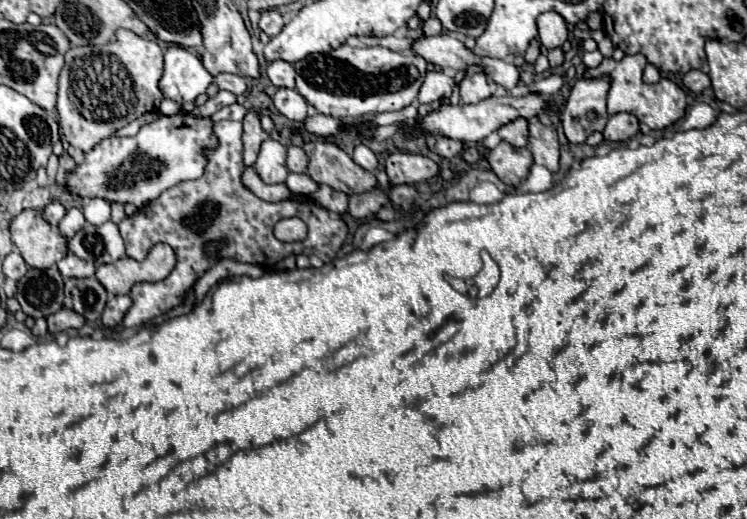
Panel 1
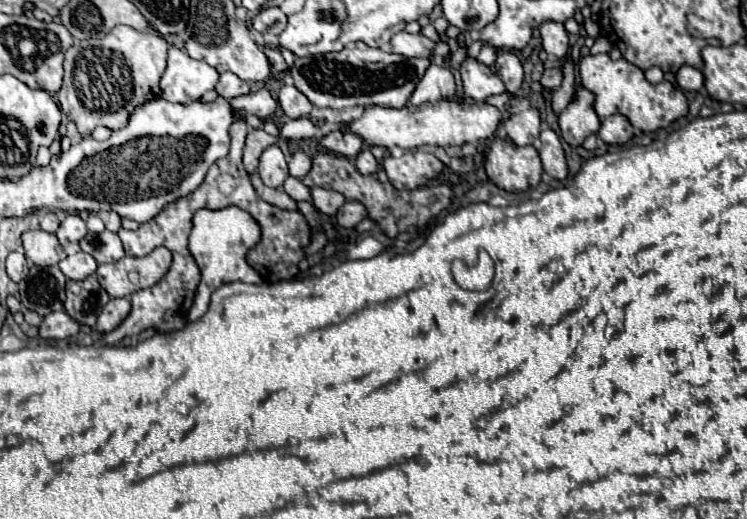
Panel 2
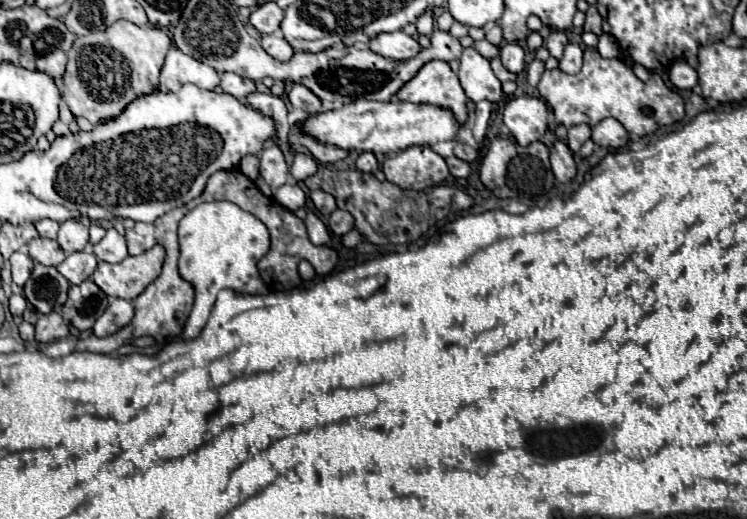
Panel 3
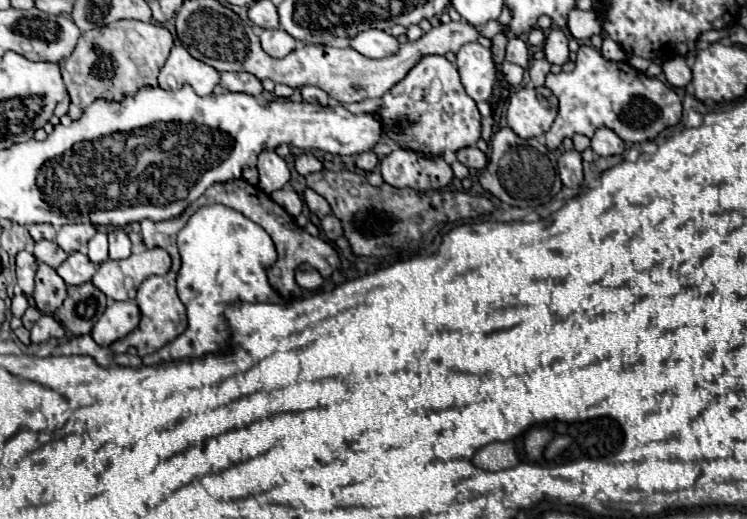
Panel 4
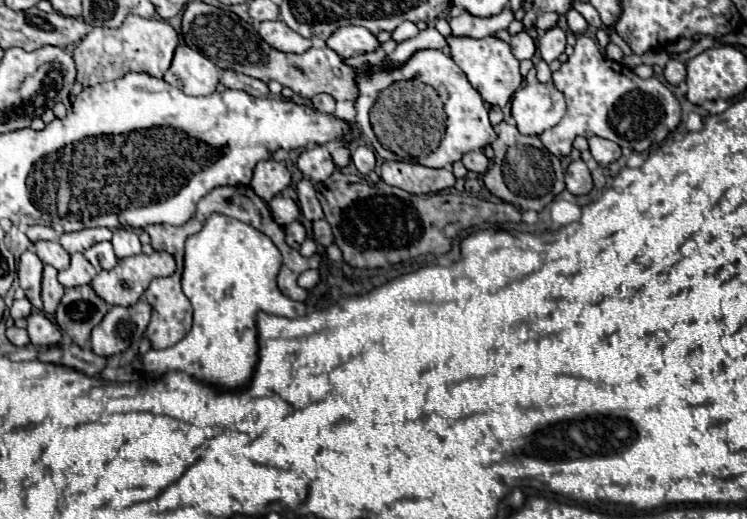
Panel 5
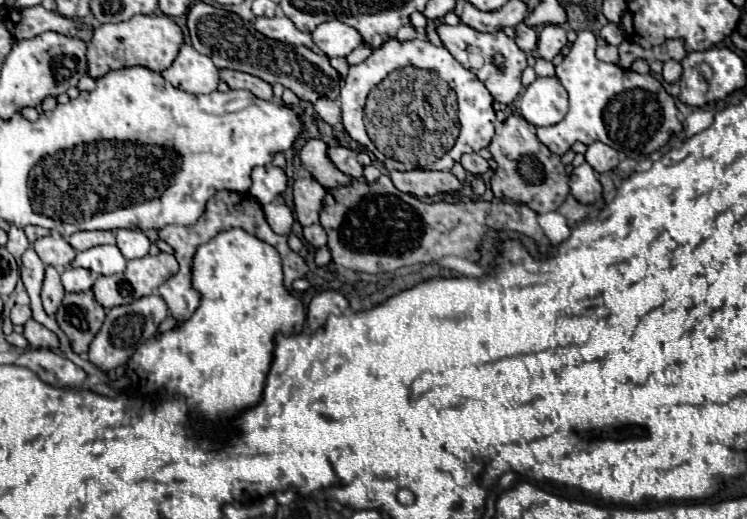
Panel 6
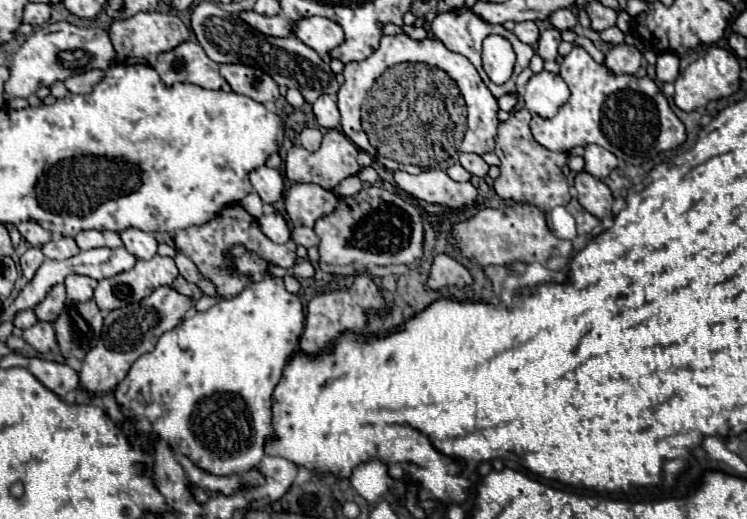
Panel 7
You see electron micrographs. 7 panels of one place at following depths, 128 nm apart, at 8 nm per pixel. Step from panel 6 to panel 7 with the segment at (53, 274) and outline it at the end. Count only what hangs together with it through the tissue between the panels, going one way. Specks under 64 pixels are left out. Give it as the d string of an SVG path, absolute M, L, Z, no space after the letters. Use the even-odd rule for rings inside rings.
M56 284L52 286L52 290L46 294L46 298L34 308L38 320L44 320L44 322L54 322L60 312L64 310L64 302L66 302L66 290L64 290L64 284Z

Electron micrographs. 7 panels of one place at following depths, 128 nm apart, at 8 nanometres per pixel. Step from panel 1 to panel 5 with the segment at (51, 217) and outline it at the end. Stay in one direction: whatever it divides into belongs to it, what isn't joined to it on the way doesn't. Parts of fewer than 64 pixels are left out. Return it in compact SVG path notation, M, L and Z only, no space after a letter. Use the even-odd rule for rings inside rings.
M28 226L26 228L26 236L32 242L38 242L38 240L56 240L56 232L50 226Z

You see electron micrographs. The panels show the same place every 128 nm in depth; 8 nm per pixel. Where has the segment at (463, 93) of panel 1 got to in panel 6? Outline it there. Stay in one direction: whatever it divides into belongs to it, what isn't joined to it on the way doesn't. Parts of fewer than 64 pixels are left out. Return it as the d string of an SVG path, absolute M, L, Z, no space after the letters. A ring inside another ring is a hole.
M440 24L438 26L438 36L442 40L442 44L448 48L448 52L470 72L476 74L476 78L488 88L488 92L492 94L494 100L502 102L502 104L512 104L522 88L520 84L520 76L522 70L526 68L526 54L520 52L520 48L516 46L516 42L512 38L508 38L504 32L492 32L492 34L482 34L476 32L474 28L468 28L466 24L458 24L458 26L448 26L448 24ZM500 54L504 58L504 66L498 68L494 64L494 56Z

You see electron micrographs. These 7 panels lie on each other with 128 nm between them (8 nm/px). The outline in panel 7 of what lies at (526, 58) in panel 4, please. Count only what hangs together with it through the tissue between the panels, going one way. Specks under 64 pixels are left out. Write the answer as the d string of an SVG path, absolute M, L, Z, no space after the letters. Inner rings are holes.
M520 22L520 24L516 24L514 26L514 34L524 44L536 46L536 42L538 42L538 26L534 22Z

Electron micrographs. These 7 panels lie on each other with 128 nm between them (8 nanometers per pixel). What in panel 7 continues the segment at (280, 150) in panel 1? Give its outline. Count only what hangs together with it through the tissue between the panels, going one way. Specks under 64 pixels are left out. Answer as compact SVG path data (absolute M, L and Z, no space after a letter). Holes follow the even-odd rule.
M260 166L250 172L250 182L252 182L254 190L258 192L258 196L262 198L262 202L274 204L276 200L280 200L282 190L284 190L284 182L282 182L282 176L278 170L268 168L268 166Z

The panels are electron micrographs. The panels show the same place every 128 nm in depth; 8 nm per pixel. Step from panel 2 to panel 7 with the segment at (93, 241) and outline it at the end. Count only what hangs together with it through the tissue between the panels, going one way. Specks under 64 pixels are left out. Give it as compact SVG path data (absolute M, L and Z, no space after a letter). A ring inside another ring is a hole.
M126 228L120 232L120 238L122 238L124 248L136 258L150 260L156 254L158 242L150 232L142 232L138 228Z

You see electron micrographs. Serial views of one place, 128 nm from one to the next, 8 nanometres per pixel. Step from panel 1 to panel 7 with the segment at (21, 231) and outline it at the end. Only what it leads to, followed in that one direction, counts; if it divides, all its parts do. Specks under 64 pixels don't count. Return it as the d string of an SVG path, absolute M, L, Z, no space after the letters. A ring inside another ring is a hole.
M52 236L52 240L42 246L42 254L54 260L72 258L76 256L76 252L80 252L80 248L76 246L74 238L64 238L64 236Z

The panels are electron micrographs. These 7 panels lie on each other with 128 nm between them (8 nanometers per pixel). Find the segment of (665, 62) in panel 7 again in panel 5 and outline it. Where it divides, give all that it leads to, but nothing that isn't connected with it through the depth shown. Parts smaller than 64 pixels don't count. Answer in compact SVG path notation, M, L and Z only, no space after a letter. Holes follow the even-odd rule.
M670 58L668 64L666 64L666 68L664 68L664 78L672 86L678 86L686 78L686 66L684 66L684 62L680 62L678 58Z

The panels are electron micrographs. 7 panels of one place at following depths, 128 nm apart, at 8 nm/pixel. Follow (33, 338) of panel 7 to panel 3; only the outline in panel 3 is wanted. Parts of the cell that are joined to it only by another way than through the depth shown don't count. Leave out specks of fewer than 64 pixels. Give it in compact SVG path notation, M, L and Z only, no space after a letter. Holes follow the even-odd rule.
M58 312L42 314L36 322L36 340L38 342L54 342L60 338L66 338L68 334L70 334L68 324L64 322L62 314L58 314Z

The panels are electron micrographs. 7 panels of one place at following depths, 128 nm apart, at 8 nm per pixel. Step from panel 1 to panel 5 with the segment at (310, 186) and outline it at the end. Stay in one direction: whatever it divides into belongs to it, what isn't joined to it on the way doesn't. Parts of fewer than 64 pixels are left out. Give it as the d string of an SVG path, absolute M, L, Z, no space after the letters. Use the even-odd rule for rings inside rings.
M276 196L272 198L270 202L270 210L272 210L272 216L278 224L290 224L298 218L300 210L298 210L298 204L292 200L292 198L286 198L286 196Z

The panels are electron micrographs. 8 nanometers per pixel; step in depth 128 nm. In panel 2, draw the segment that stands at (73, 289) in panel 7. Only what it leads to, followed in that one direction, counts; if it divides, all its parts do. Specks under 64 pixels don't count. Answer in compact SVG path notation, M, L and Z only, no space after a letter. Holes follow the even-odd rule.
M76 252L60 262L60 270L70 280L84 280L84 278L92 276L96 272L96 268L98 268L96 260L92 256L88 256L86 252Z

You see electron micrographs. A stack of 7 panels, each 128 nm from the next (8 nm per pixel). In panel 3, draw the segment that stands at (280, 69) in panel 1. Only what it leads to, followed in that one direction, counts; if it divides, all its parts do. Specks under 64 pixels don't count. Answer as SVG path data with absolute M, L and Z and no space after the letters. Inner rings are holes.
M280 34L262 36L260 44L262 44L262 48L264 48L272 58L276 58L276 60L280 60L280 62L288 62L288 60L292 58L292 54L294 54L292 46L290 46Z

